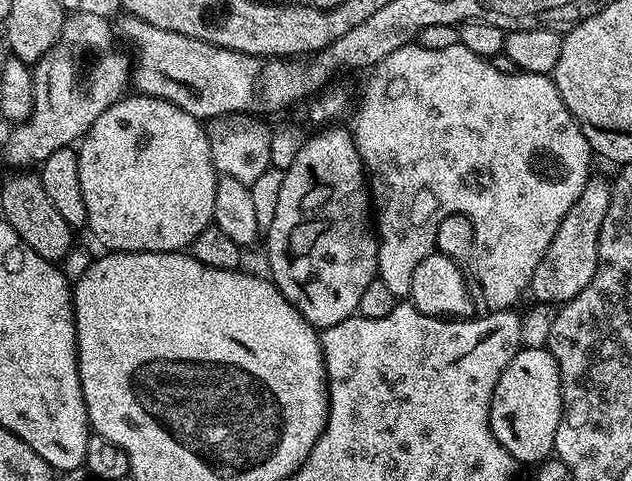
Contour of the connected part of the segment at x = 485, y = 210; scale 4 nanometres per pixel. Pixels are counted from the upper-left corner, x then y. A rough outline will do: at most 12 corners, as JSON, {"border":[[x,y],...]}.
{"border":[[459,41],[371,68],[378,277],[434,205],[496,219],[512,309],[590,178],[555,79]]}

